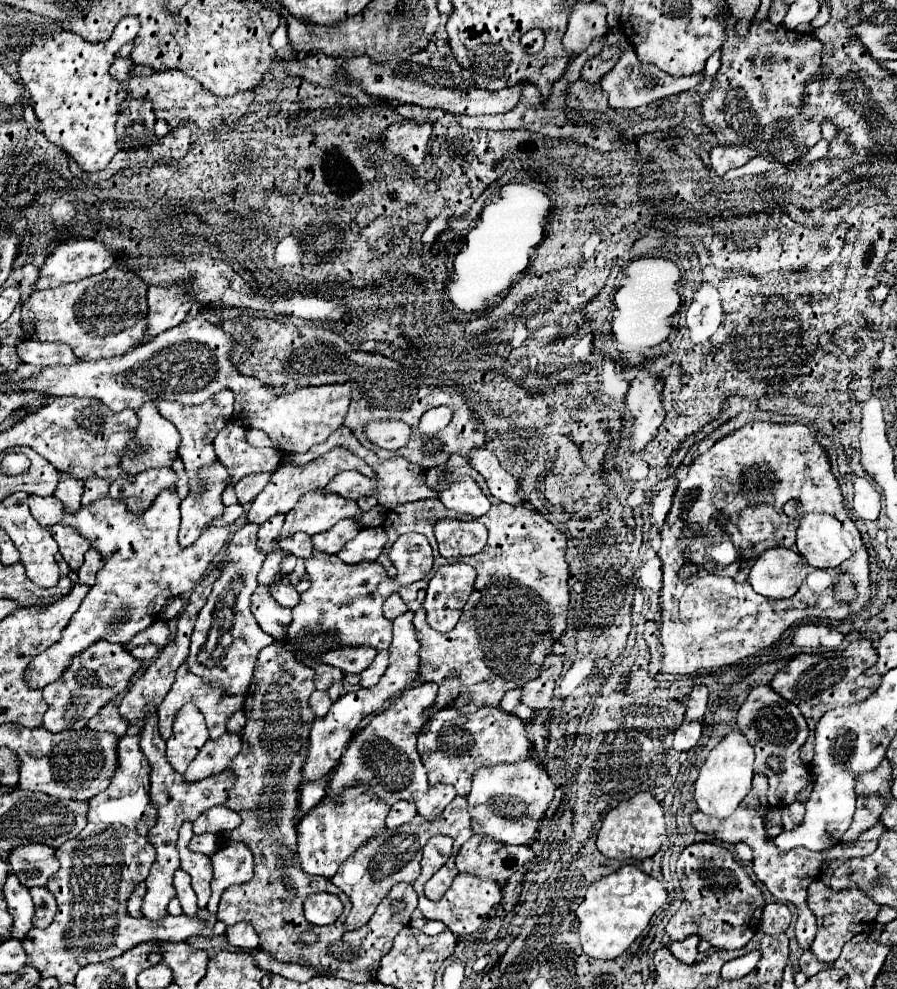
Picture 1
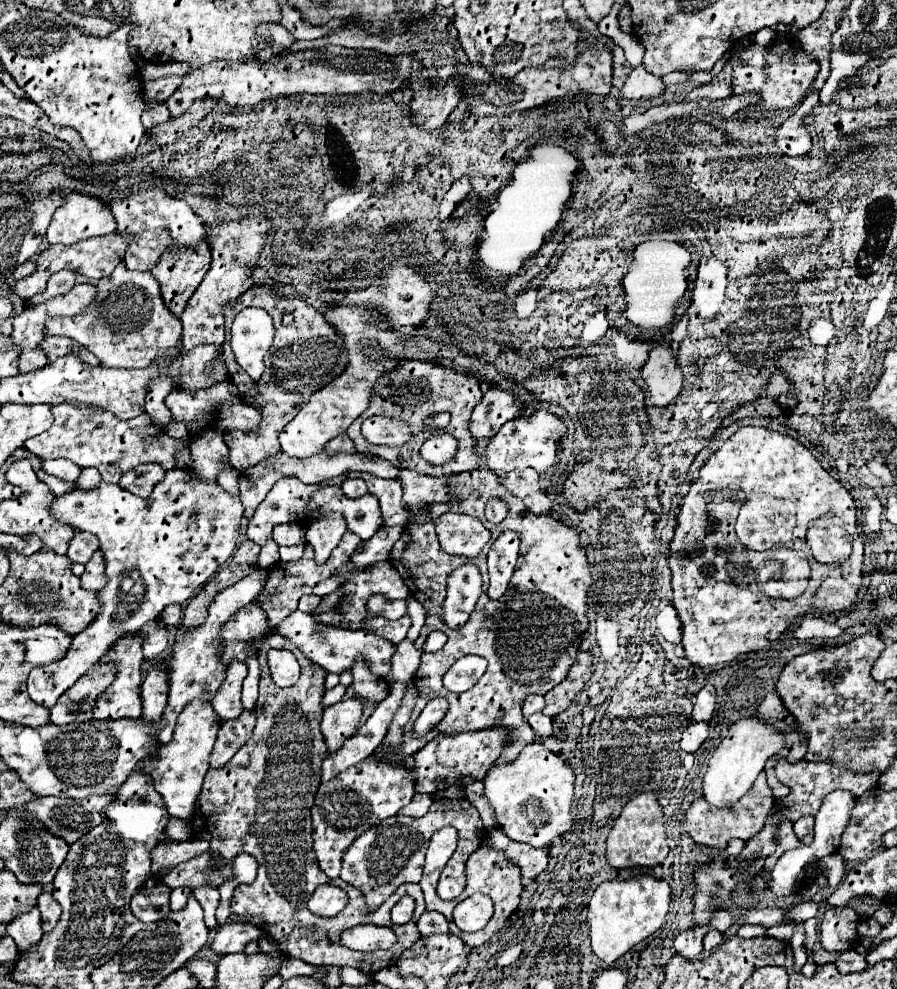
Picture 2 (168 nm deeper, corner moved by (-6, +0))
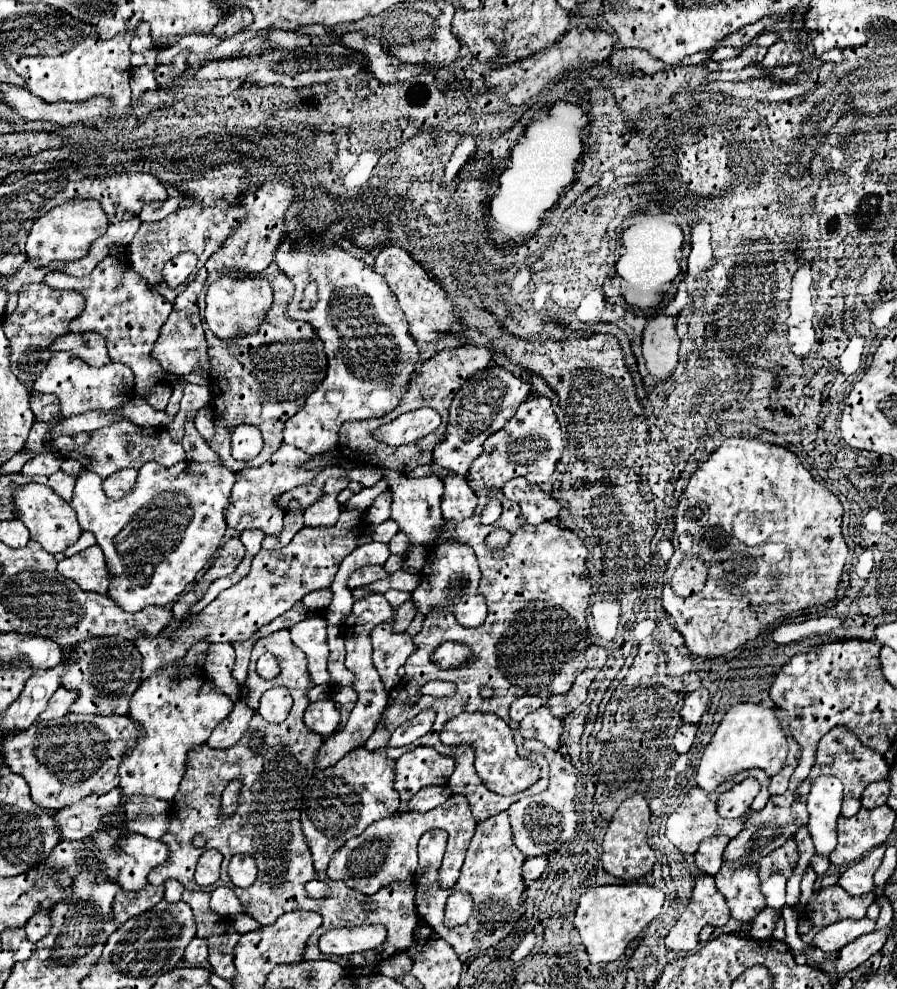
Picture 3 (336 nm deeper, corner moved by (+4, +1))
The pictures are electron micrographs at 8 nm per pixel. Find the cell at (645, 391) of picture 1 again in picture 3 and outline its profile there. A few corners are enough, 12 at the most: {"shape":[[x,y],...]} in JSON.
{"shape":[[672,316],[646,322],[642,354],[648,372],[670,378],[680,340]]}

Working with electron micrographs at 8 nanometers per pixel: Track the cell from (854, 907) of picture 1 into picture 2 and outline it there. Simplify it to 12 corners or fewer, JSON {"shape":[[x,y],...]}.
{"shape":[[852,907],[826,909],[820,943],[848,951],[862,917]]}

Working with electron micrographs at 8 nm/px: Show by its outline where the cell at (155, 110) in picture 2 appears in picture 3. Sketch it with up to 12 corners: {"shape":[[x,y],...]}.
{"shape":[[154,66],[132,70],[132,100],[138,102],[156,84]]}

